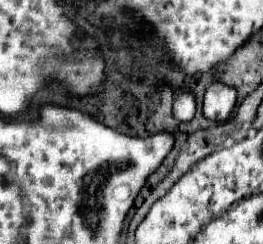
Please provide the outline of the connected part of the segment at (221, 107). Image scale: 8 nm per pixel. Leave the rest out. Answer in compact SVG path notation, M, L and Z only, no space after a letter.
M216 80L206 88L204 94L204 116L208 120L226 122L236 106L236 88Z

